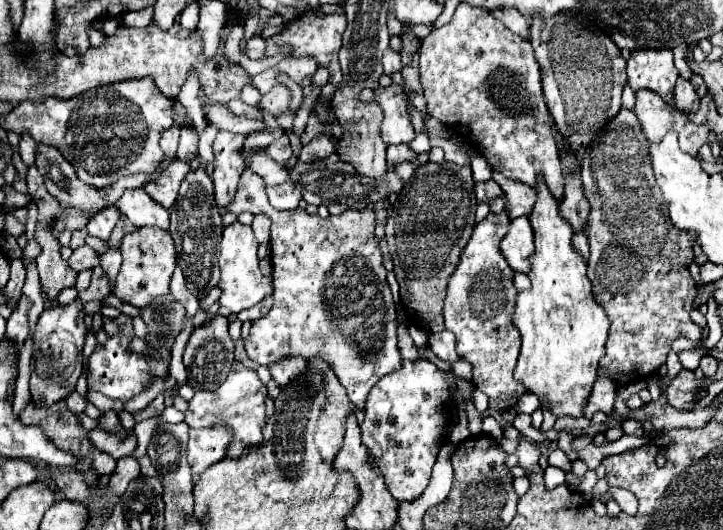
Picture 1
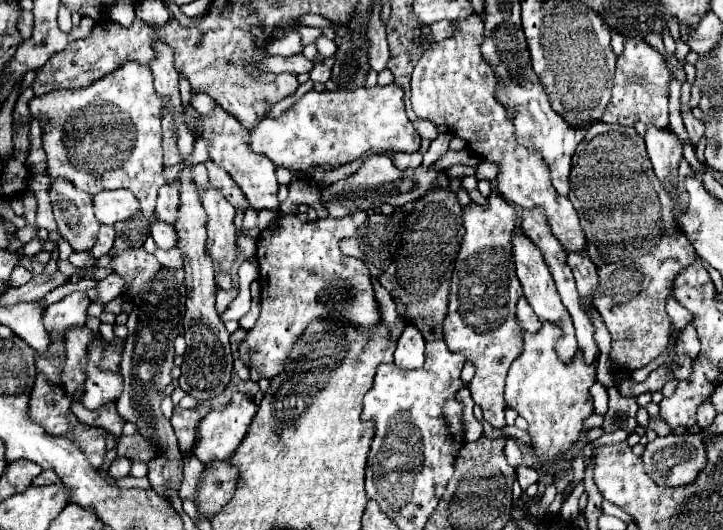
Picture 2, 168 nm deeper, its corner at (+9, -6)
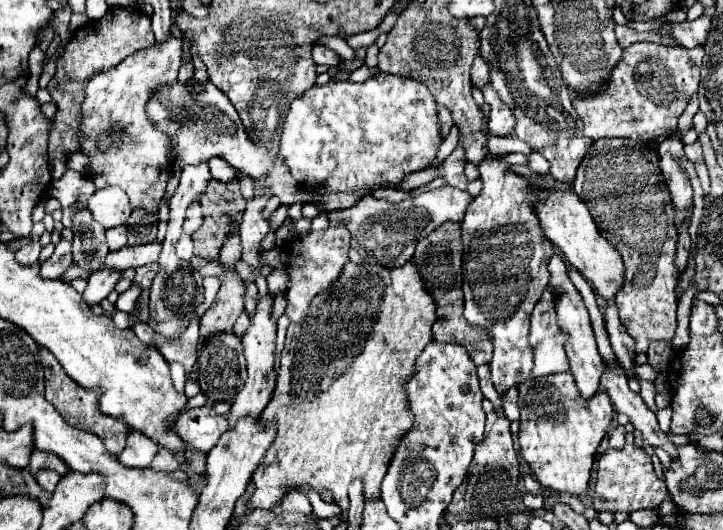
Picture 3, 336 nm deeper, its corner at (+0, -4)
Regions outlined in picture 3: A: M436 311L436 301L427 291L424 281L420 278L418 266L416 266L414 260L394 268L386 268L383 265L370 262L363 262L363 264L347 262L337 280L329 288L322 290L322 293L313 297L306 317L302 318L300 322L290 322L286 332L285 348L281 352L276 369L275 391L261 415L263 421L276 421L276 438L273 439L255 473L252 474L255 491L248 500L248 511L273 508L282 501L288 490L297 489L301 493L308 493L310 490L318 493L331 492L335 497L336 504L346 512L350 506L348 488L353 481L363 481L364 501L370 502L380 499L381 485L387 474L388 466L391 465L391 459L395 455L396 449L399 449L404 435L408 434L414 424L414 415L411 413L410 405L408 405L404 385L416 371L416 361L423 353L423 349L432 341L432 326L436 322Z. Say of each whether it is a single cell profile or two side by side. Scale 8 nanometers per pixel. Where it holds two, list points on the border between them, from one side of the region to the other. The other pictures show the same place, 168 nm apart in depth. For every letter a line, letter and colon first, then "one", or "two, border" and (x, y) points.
A: one

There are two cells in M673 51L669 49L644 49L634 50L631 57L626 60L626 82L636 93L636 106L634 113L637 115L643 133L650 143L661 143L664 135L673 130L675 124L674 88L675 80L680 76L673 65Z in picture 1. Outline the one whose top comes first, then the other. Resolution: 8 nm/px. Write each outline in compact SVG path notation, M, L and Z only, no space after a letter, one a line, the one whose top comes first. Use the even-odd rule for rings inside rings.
M669 49L634 50L626 60L626 82L634 93L652 90L674 107L675 80L680 76L673 65L673 51Z
M644 89L636 93L634 113L650 143L661 143L664 135L673 130L675 108L652 90Z

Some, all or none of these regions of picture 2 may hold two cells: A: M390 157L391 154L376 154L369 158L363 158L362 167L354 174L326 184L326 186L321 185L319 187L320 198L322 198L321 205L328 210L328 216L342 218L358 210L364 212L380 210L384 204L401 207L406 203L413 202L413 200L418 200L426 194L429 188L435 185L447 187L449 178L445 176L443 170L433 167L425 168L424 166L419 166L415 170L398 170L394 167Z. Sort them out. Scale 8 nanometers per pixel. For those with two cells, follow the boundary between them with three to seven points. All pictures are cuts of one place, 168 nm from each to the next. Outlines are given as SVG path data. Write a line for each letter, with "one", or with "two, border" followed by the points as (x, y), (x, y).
A: one

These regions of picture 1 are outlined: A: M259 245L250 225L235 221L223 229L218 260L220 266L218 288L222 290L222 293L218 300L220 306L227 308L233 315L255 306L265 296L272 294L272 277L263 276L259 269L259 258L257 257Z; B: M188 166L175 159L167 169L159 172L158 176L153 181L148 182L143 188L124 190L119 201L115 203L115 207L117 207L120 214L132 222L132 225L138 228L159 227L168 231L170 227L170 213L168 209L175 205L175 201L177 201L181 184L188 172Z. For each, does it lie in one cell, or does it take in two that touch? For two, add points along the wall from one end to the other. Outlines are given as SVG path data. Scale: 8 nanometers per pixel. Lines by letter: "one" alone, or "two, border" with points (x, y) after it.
A: one
B: two, border (141, 189), (154, 199), (167, 209)

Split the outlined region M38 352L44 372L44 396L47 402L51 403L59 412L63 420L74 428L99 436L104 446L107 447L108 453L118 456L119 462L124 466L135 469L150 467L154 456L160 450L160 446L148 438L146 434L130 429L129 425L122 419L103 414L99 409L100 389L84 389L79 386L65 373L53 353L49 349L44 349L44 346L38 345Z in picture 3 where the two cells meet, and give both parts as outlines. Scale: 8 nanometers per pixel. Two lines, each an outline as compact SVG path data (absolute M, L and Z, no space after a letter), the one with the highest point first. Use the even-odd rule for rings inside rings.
M38 345L38 352L44 372L44 396L47 402L55 407L55 410L59 412L67 424L99 436L104 446L107 447L108 453L118 456L125 449L126 440L130 433L129 425L120 418L111 417L101 412L101 409L99 409L100 389L84 389L79 386L75 380L65 373L53 353L49 349L44 349L44 346Z
M130 429L125 449L119 453L118 460L128 468L143 469L150 467L159 450L160 446L146 434Z

